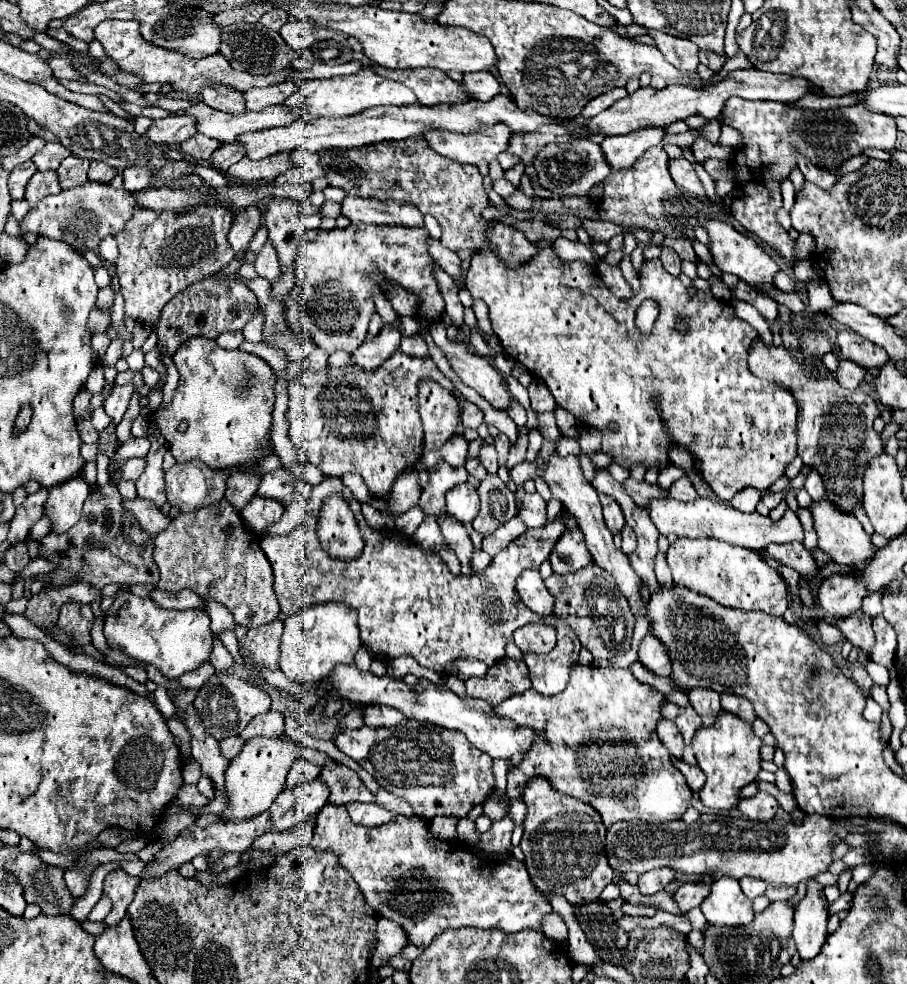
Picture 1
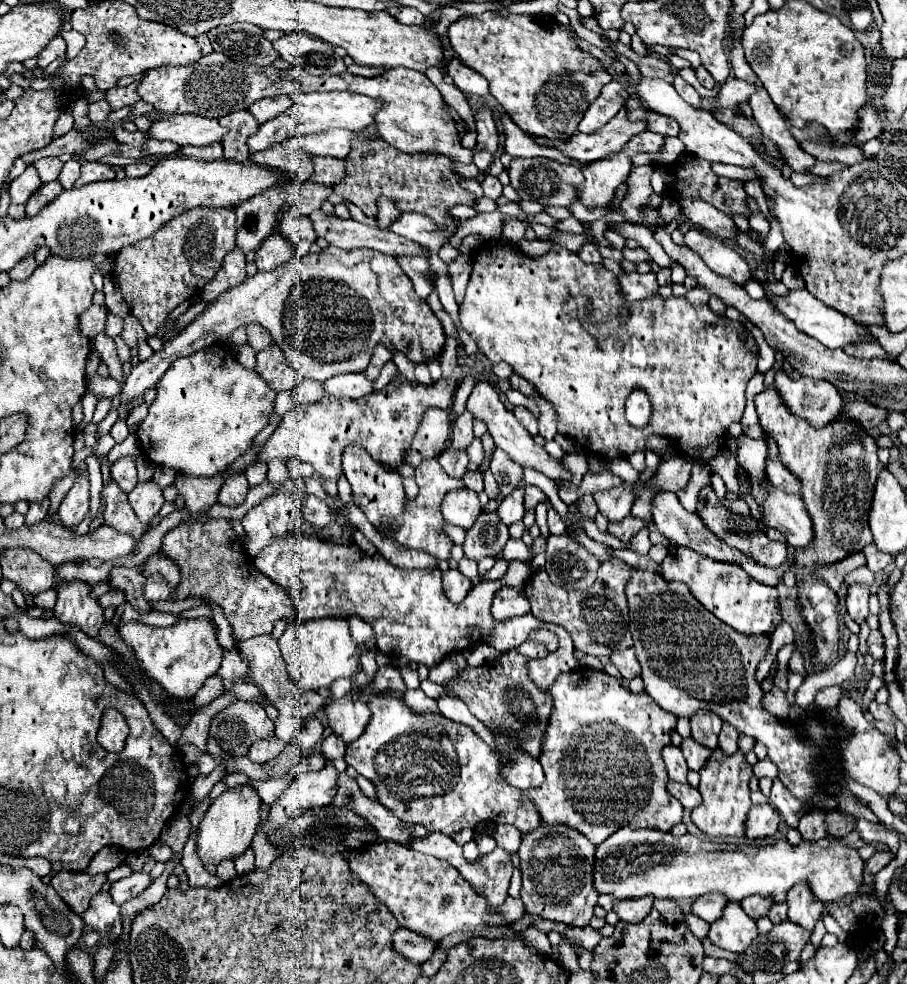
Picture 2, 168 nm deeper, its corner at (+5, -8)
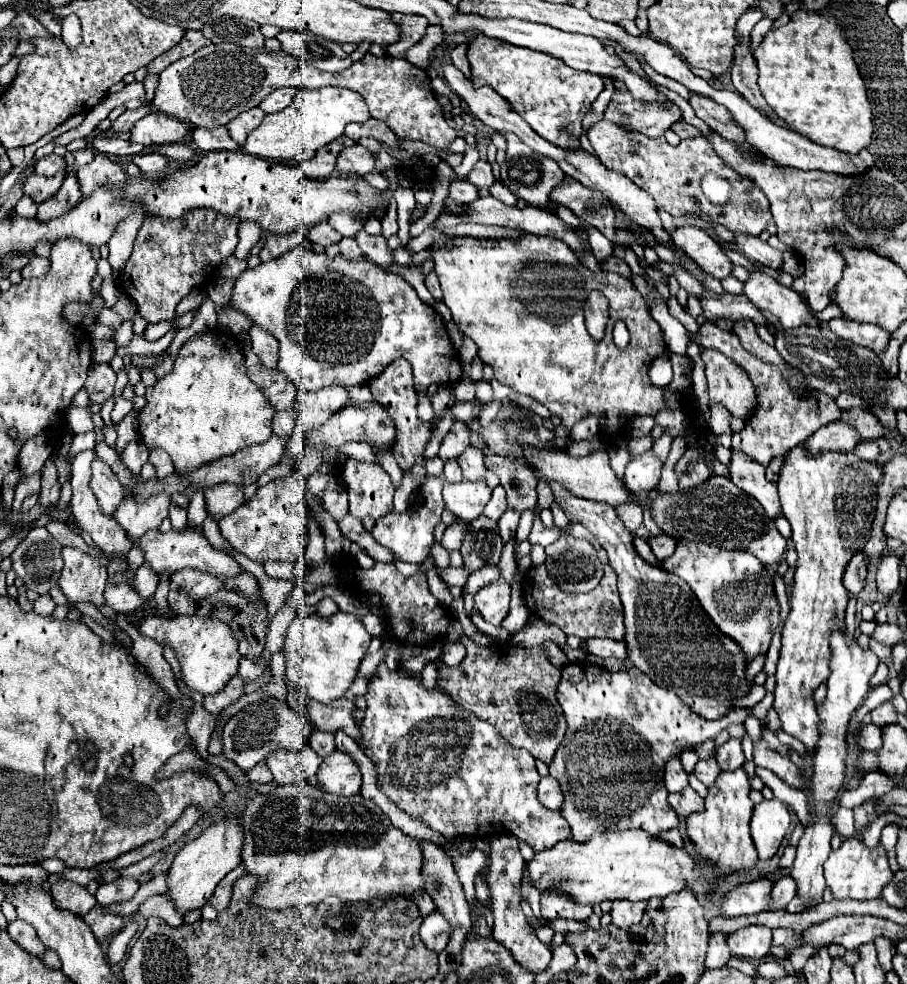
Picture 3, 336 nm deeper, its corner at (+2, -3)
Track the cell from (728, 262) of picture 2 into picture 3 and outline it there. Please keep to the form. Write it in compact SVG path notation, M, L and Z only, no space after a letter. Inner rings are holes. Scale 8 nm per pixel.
M682 225L670 233L670 241L676 249L682 249L694 263L698 263L698 267L710 277L724 279L730 275L732 263L728 261L724 247L714 241L706 231Z

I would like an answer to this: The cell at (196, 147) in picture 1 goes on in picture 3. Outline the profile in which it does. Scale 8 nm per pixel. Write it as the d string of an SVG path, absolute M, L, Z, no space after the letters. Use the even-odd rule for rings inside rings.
M218 127L218 129L194 129L192 133L194 143L198 145L200 151L234 151L238 149L238 143L228 135L226 127Z

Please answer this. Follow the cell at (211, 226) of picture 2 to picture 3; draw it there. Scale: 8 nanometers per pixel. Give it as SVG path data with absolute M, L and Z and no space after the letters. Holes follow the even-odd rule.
M210 209L186 211L182 219L146 217L134 241L134 251L118 277L120 289L136 301L138 313L148 323L172 321L176 305L236 251L238 225L240 219L230 219Z

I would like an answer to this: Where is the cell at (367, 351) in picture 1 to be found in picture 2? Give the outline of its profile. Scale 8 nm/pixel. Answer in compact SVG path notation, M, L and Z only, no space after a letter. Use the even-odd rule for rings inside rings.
M347 372L325 382L325 392L337 398L363 398L373 392L373 380L365 372Z

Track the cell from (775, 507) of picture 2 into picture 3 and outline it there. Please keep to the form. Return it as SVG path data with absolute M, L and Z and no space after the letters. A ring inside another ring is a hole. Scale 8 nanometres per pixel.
M732 451L728 463L728 475L736 487L758 499L758 503L766 509L770 519L776 517L776 513L780 511L778 489L776 483L766 479L764 465L754 461L750 455L744 455L742 451Z

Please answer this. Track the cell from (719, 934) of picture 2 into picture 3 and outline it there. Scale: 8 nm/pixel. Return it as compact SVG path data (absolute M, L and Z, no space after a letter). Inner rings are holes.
M750 925L728 935L728 947L734 957L740 959L764 959L770 955L772 931L768 927Z

